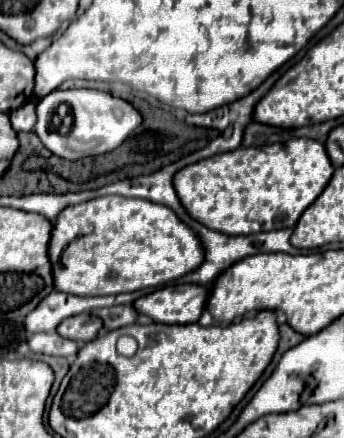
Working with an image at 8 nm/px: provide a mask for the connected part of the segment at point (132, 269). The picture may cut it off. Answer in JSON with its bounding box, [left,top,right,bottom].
[49,195,205,295]

